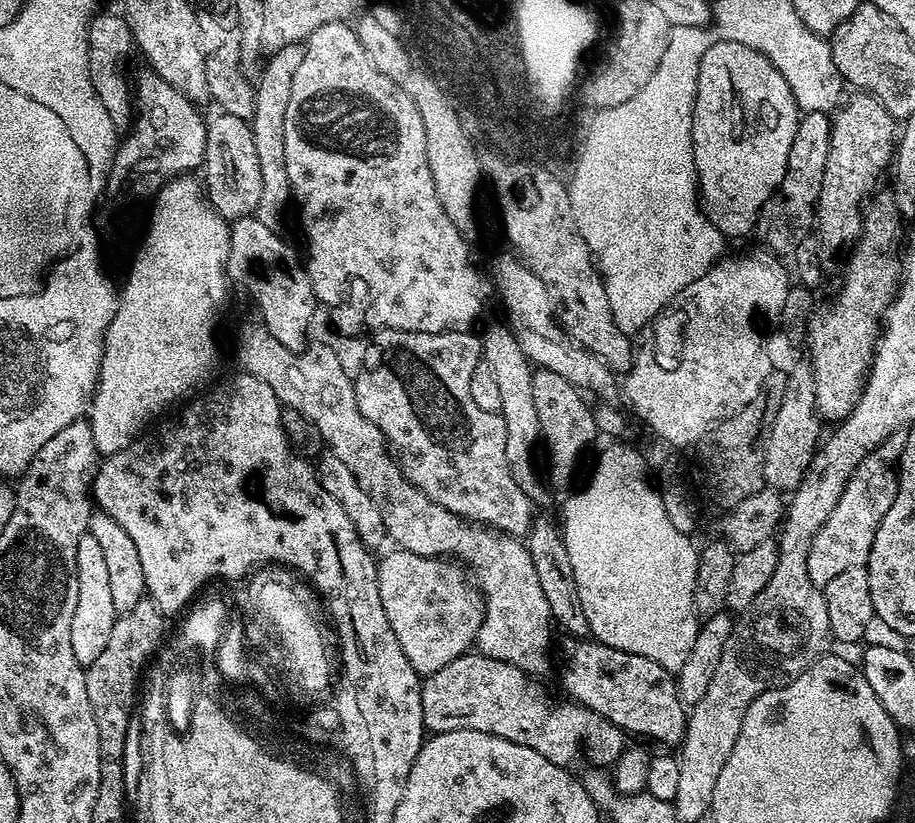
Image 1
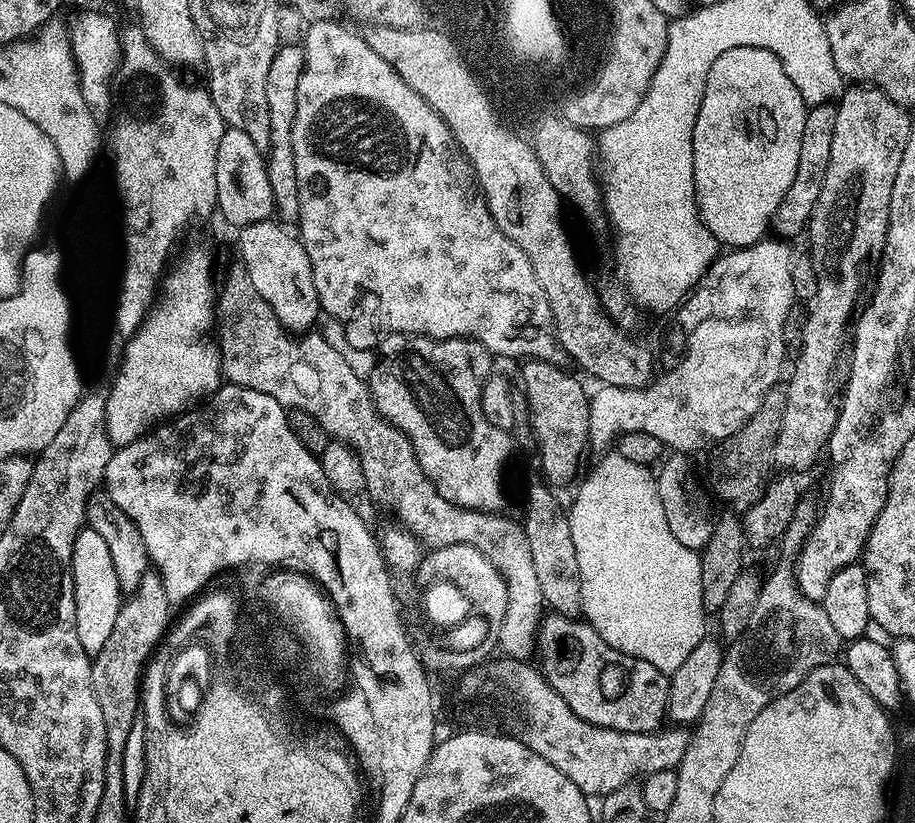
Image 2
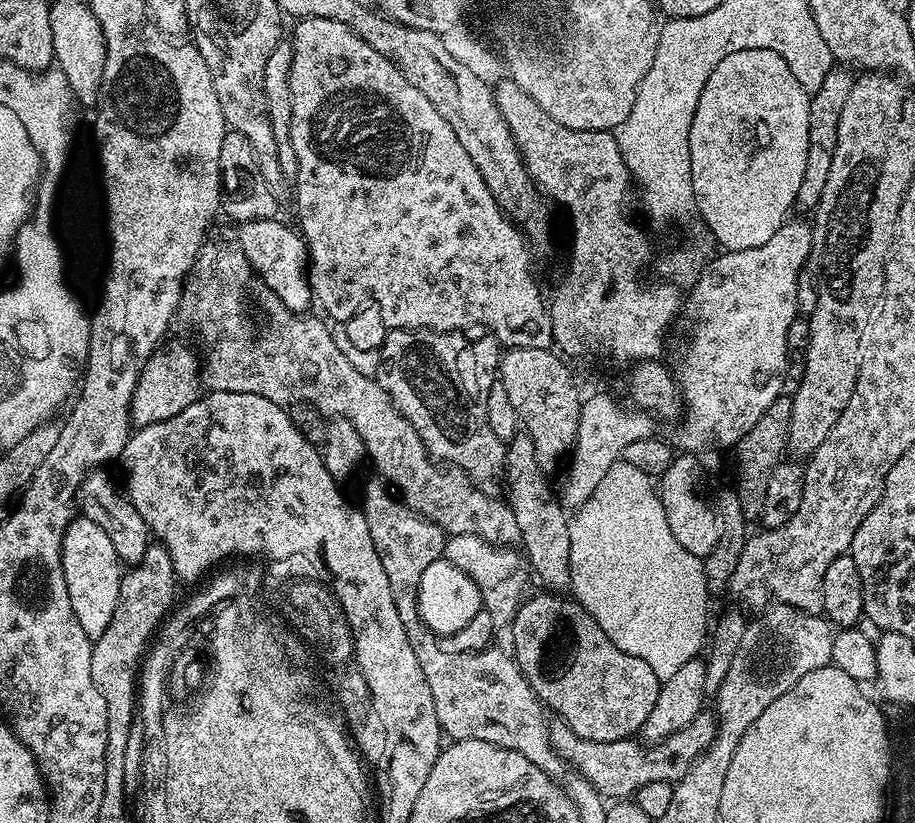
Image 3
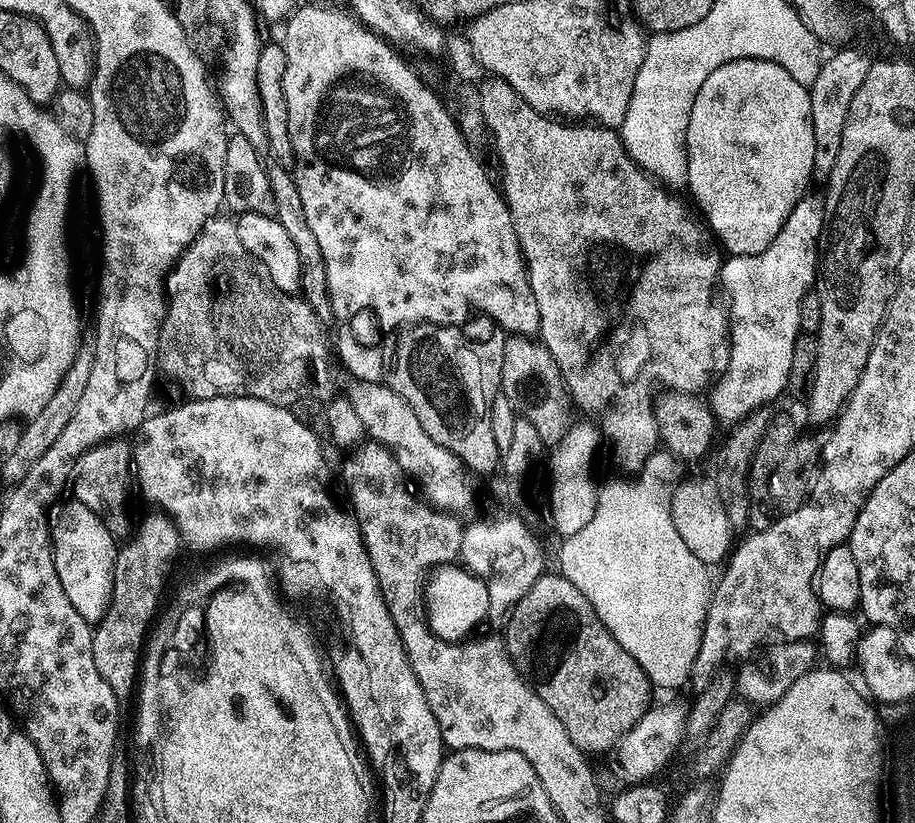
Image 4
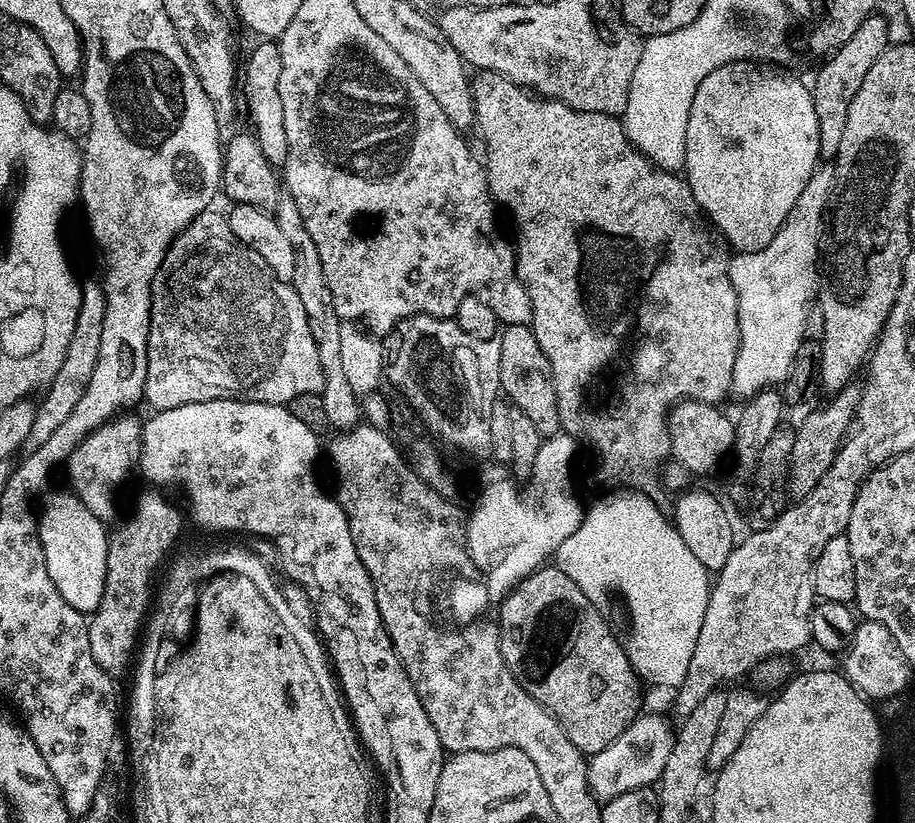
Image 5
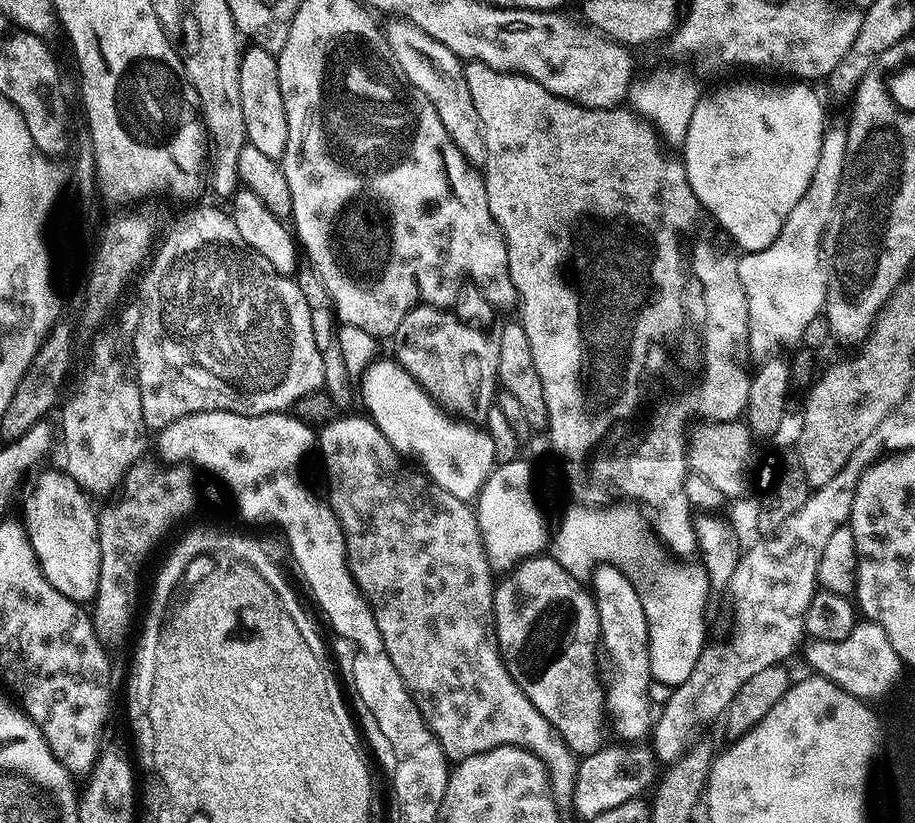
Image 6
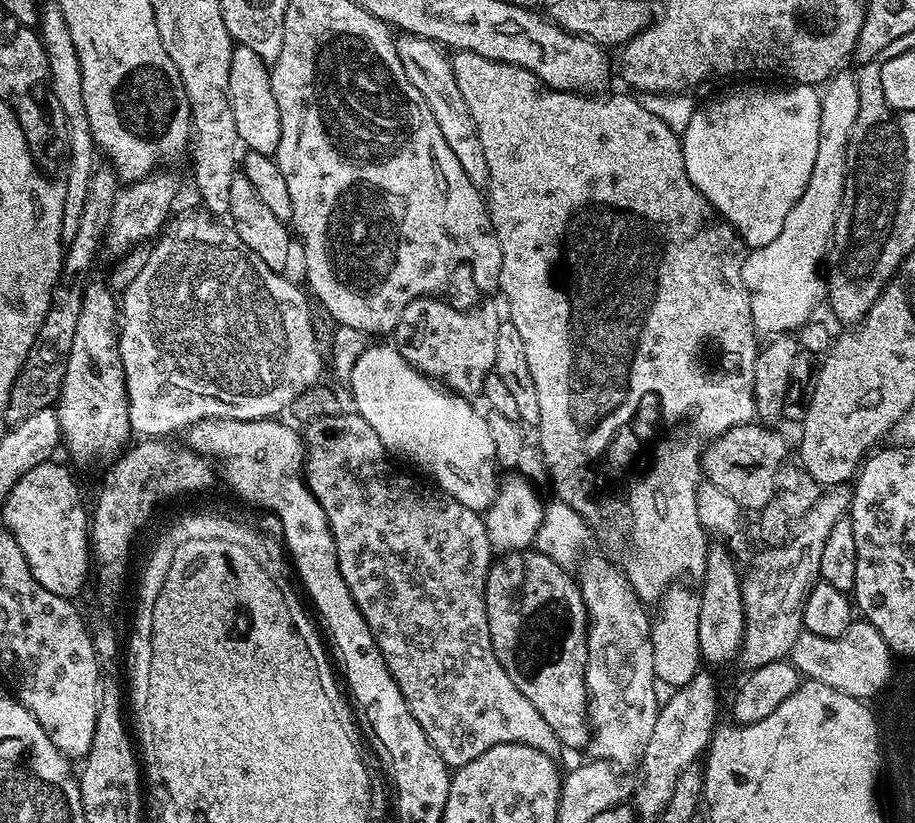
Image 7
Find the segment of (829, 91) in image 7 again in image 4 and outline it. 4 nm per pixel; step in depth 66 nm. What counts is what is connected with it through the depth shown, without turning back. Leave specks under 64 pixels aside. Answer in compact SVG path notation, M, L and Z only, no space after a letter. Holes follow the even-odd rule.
M806 194L794 206L794 210L786 218L786 222L782 226L782 230L778 230L778 234L774 238L774 242L762 250L758 254L750 254L749 256L729 255L727 259L720 265L719 283L724 284L724 292L728 295L729 304L726 304L726 315L730 325L730 343L726 348L726 360L728 356L728 365L724 368L724 373L720 376L720 381L716 384L716 389L712 392L712 400L710 399L710 407L717 421L725 422L726 425L732 426L737 422L746 419L751 412L759 408L771 405L771 400L776 400L780 396L780 391L783 393L788 387L788 375L790 374L790 358L794 358L794 342L797 336L801 335L799 324L799 303L805 293L809 291L808 283L813 283L814 277L818 272L818 245L821 235L824 231L824 202L819 195Z

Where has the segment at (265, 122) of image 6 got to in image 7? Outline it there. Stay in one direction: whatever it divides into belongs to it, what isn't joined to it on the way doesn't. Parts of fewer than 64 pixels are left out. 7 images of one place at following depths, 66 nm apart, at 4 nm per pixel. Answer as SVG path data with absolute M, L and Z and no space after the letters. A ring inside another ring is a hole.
M236 44L230 58L230 86L228 87L234 120L238 125L240 144L247 151L275 157L278 138L282 138L282 118L278 114L278 102L272 89L272 73L250 46Z

